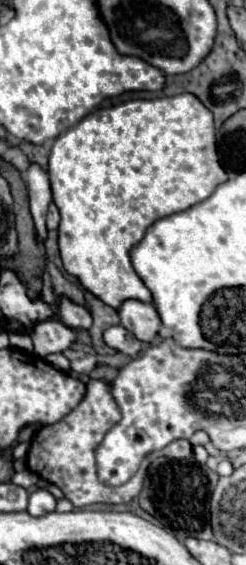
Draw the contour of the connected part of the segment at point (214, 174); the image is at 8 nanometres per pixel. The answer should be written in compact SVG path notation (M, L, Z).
M193 93L161 99L131 99L119 105L99 107L55 139L47 173L53 201L61 213L59 251L63 267L81 279L81 285L87 291L113 309L117 309L121 299L151 303L149 289L137 279L137 273L129 263L129 247L145 235L145 227L165 215L201 203L217 189L217 185L227 181L227 173L217 159L213 113Z

